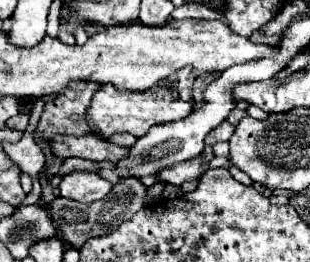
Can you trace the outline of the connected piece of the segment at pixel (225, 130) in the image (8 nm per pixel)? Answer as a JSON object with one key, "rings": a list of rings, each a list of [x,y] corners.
{"rings":[[[225,121],[225,123],[221,123],[219,127],[215,127],[215,129],[209,133],[207,143],[213,145],[213,143],[217,143],[217,141],[229,141],[231,135],[233,135],[233,131],[235,131],[235,127],[233,127],[229,121]]]}

